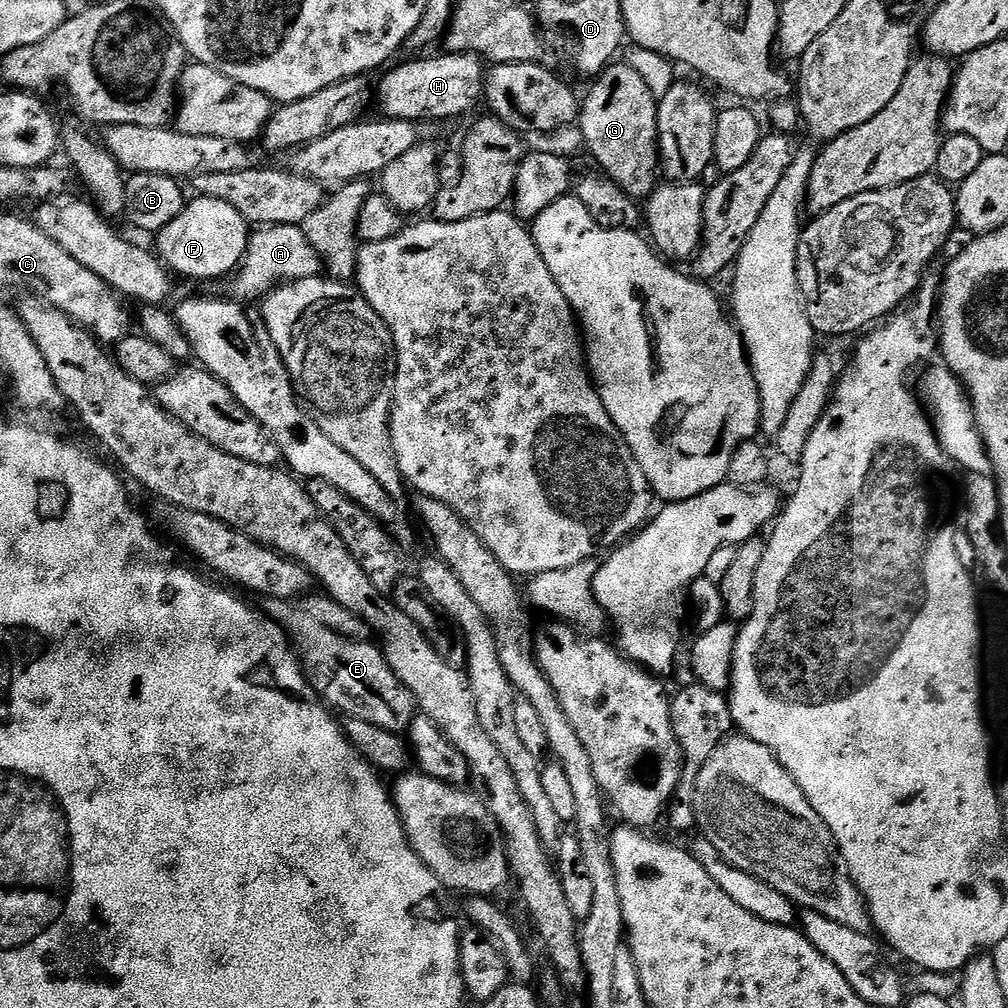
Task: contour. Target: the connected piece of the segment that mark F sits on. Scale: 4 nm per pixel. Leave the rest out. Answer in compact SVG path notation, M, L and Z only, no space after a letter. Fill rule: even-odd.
M197 195L195 199L189 199L182 214L178 214L178 218L174 218L174 222L167 224L155 237L156 244L160 247L158 255L177 277L189 276L192 280L220 280L223 276L231 277L244 260L250 225L227 202L218 202L218 198L201 195Z

